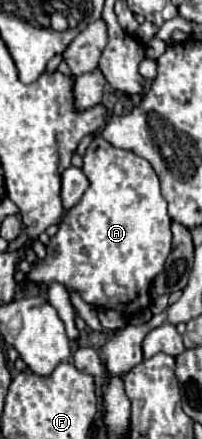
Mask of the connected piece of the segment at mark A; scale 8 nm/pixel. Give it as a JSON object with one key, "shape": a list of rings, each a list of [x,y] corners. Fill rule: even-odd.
{"shape":[[[101,136],[93,138],[83,162],[83,174],[89,178],[89,188],[85,190],[81,202],[73,206],[59,222],[59,232],[47,244],[49,254],[43,260],[35,260],[25,278],[37,286],[51,286],[53,282],[59,282],[69,292],[75,290],[95,308],[111,308],[119,314],[127,312],[127,316],[131,316],[149,308],[149,286],[163,270],[171,252],[171,218],[167,214],[167,202],[161,196],[159,178],[151,164],[129,150],[111,146]]]}

